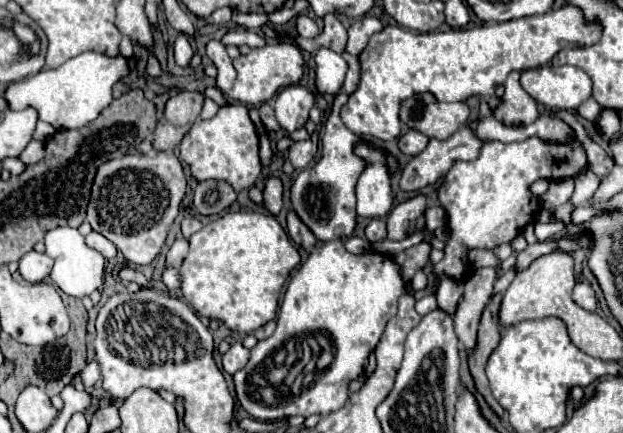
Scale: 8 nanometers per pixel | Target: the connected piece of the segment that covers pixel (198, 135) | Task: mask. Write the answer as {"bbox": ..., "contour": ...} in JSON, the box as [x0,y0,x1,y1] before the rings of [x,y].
{"bbox":[178,101,262,192],"contour":[[[228,101],[226,106],[220,106],[214,118],[198,118],[192,124],[178,150],[180,158],[190,166],[196,180],[226,180],[234,186],[236,192],[240,192],[242,188],[250,188],[256,182],[262,164],[258,158],[258,132],[248,112],[248,105]]]}

